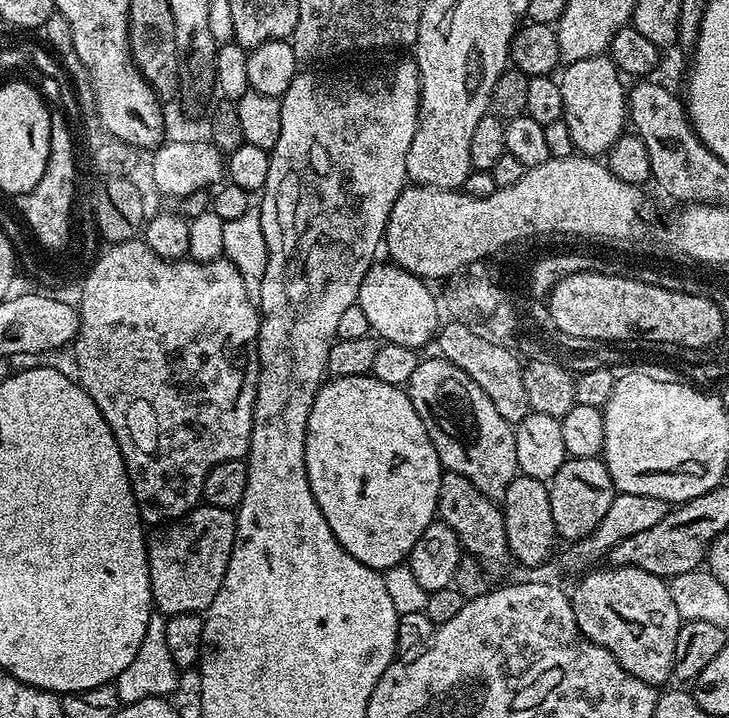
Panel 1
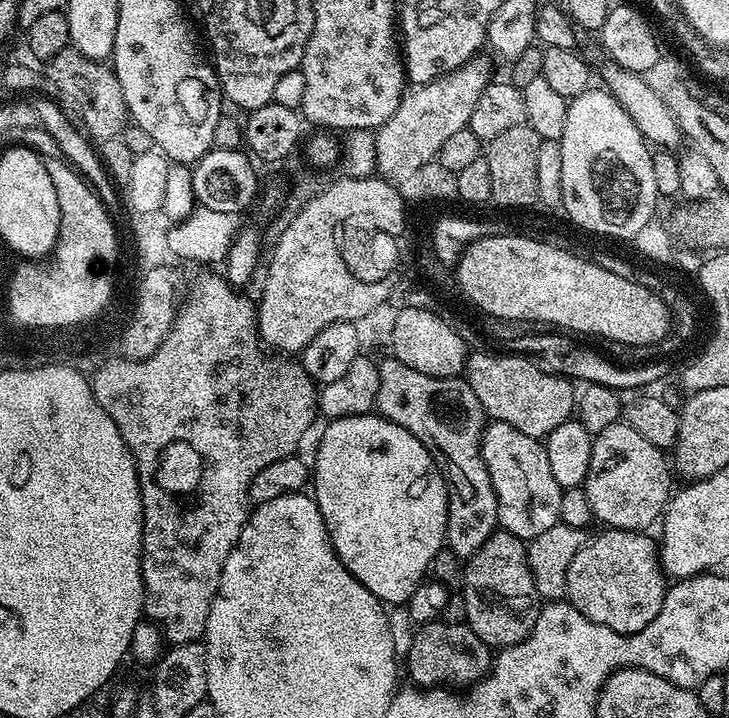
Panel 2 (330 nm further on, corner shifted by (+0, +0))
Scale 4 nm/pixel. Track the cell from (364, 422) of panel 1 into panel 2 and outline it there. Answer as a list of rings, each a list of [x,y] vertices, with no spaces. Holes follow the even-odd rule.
[[[347,416],[325,423],[314,464],[314,499],[326,522],[328,541],[336,556],[385,605],[407,605],[410,594],[429,575],[432,559],[443,549],[448,534],[448,485],[432,456],[410,434],[385,416]]]

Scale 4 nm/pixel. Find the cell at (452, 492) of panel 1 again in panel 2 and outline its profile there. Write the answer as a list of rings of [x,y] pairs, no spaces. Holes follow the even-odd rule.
[[[503,530],[492,533],[464,568],[464,616],[469,628],[493,650],[509,648],[532,633],[540,613],[525,541]]]

